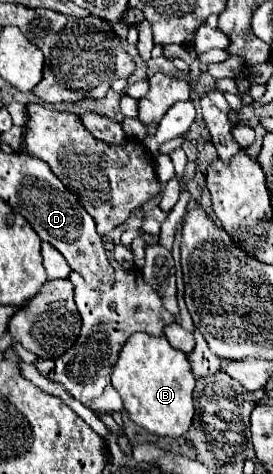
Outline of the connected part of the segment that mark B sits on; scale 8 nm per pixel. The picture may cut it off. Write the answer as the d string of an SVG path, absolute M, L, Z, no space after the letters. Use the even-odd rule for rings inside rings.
M135 333L129 337L129 341L123 345L119 359L113 367L111 383L117 389L117 393L123 399L123 407L129 413L131 421L139 427L147 429L153 435L161 437L181 437L187 433L193 421L193 389L195 389L195 377L191 371L191 363L187 361L187 355L179 349L173 349L165 337L153 337L149 333Z

